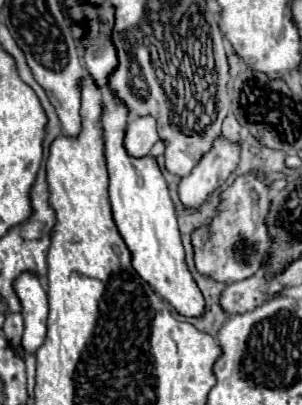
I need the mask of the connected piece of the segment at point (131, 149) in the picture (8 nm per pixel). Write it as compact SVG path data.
M132 117L130 125L126 129L126 151L132 157L144 157L150 153L152 145L158 141L158 133L156 133L156 119L154 117Z

